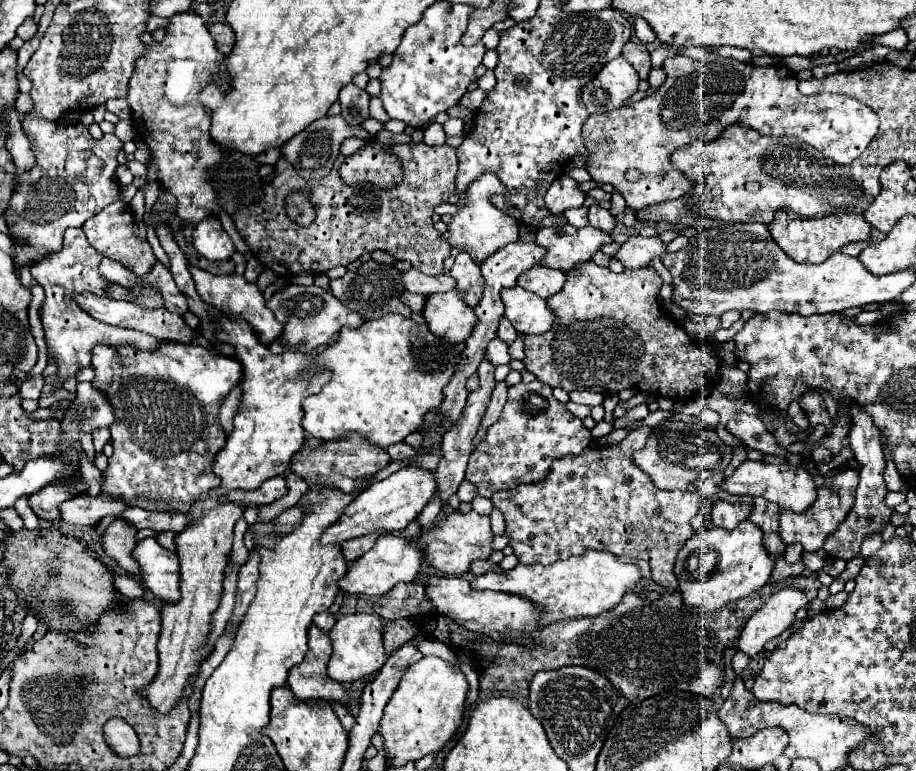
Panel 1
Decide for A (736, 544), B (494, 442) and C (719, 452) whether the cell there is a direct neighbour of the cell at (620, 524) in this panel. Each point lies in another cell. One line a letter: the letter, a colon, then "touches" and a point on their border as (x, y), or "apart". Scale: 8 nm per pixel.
A: touches (675, 560)
B: touches (543, 478)
C: touches (642, 469)

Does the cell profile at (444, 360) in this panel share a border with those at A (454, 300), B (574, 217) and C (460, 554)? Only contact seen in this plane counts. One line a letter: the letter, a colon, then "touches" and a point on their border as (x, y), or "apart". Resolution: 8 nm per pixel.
A: touches (438, 335)
B: apart
C: apart

